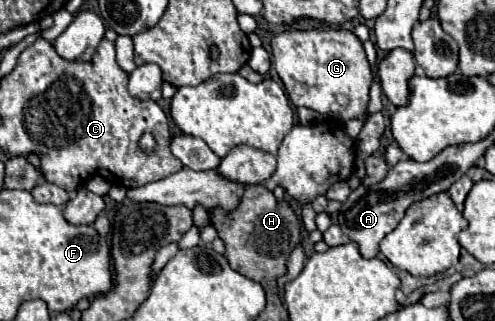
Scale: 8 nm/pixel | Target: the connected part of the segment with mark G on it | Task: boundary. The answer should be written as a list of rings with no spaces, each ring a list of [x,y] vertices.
[[[312,27],[312,29],[286,29],[272,39],[272,61],[274,67],[286,87],[288,99],[294,107],[308,107],[318,113],[322,113],[326,119],[346,123],[354,117],[366,117],[366,105],[368,105],[368,89],[372,83],[370,65],[362,47],[362,41],[348,29],[340,27]]]

